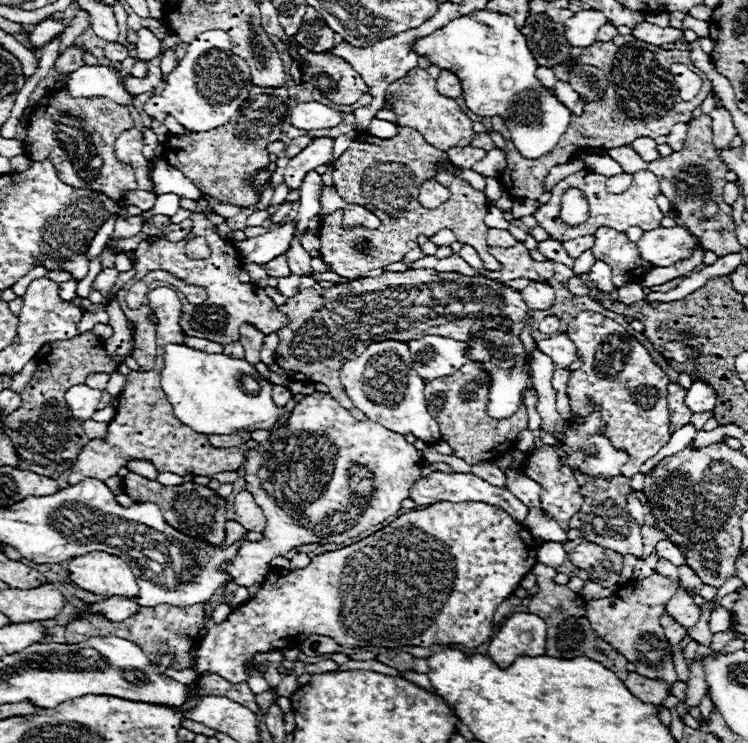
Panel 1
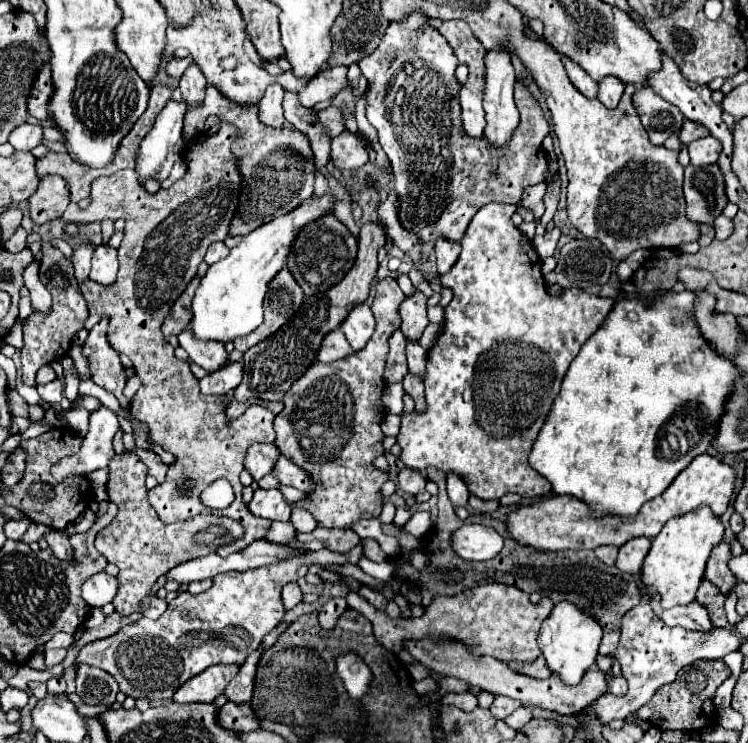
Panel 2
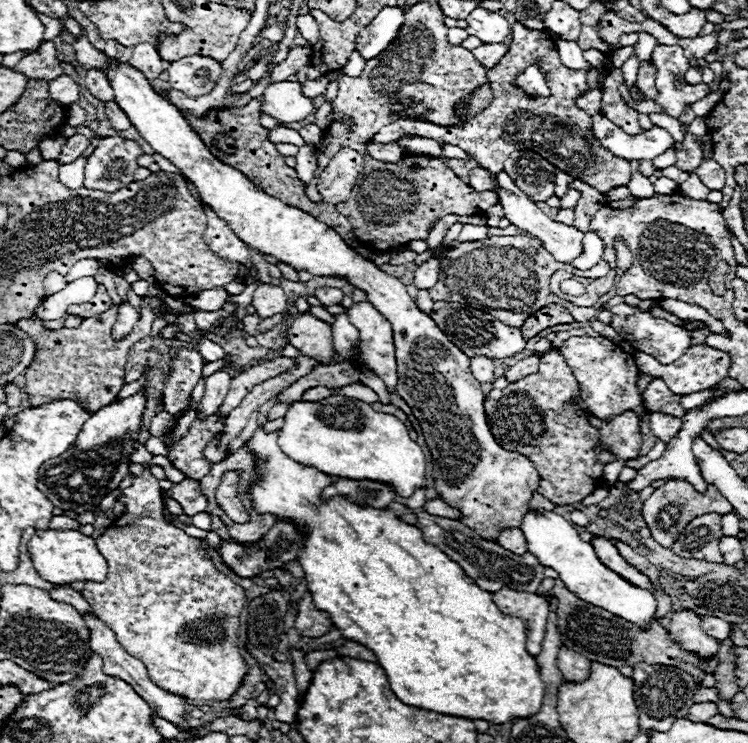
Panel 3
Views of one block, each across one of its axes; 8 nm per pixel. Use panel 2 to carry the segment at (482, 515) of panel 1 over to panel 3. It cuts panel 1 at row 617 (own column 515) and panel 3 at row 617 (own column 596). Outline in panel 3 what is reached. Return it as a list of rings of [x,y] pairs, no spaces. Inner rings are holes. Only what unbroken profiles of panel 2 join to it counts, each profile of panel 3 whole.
[[[306,592],[304,598],[298,604],[298,614],[296,614],[294,628],[306,638],[318,638],[318,636],[324,636],[332,628],[332,620],[326,612],[316,610],[316,606],[312,604],[310,594]]]

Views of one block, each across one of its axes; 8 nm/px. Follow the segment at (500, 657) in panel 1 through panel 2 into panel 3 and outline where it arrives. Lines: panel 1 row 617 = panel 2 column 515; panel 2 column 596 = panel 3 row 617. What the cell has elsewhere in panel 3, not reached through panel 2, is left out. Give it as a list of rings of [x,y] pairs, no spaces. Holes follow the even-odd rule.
[[[500,588],[492,592],[492,600],[498,604],[498,608],[508,614],[522,618],[522,622],[528,628],[528,642],[526,650],[532,656],[538,656],[542,650],[546,620],[548,620],[548,602],[542,596],[530,594],[530,592],[518,592],[510,588]],[[538,630],[540,630],[540,642],[538,642]]]

